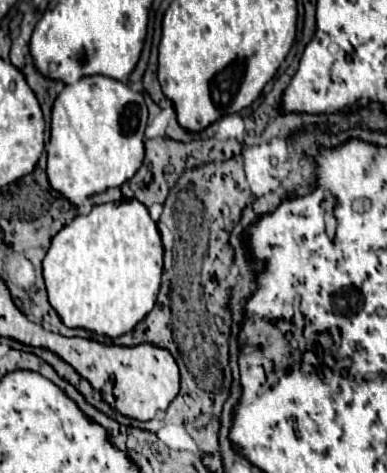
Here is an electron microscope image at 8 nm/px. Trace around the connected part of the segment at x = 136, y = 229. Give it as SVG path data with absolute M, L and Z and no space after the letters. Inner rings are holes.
M124 199L114 203L94 205L88 215L76 215L72 223L62 227L50 243L44 257L44 281L48 289L50 305L58 311L60 319L68 327L92 329L100 335L118 337L152 311L162 277L162 239L148 209L138 199Z

